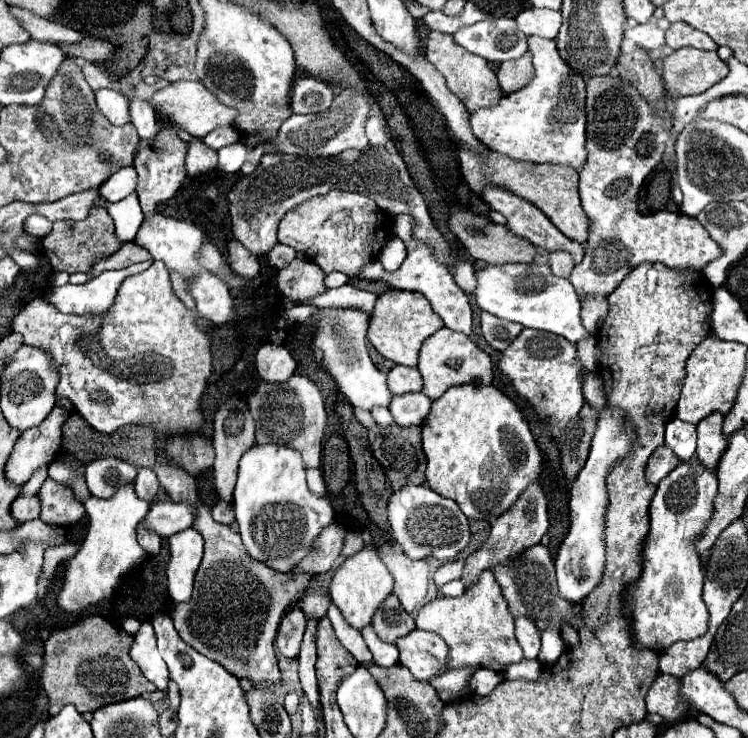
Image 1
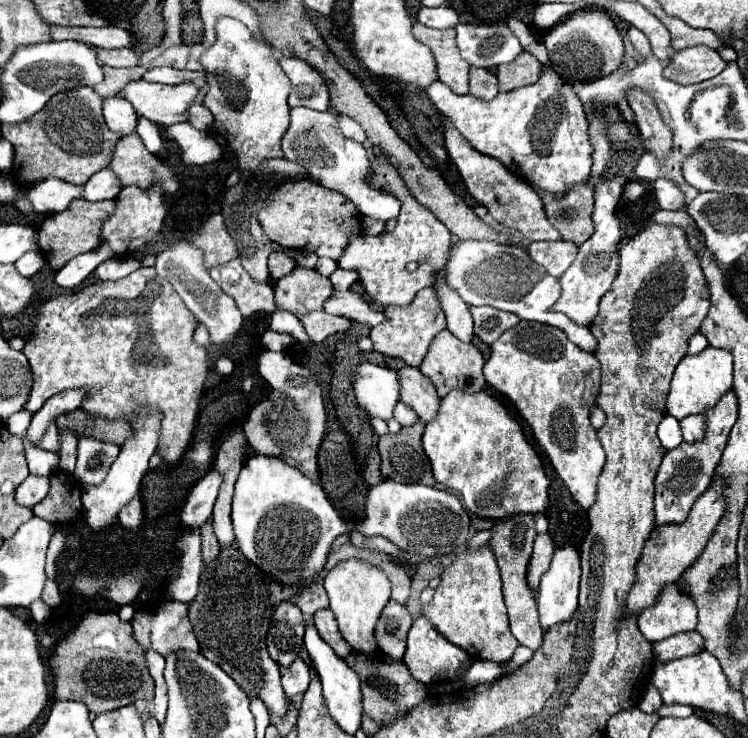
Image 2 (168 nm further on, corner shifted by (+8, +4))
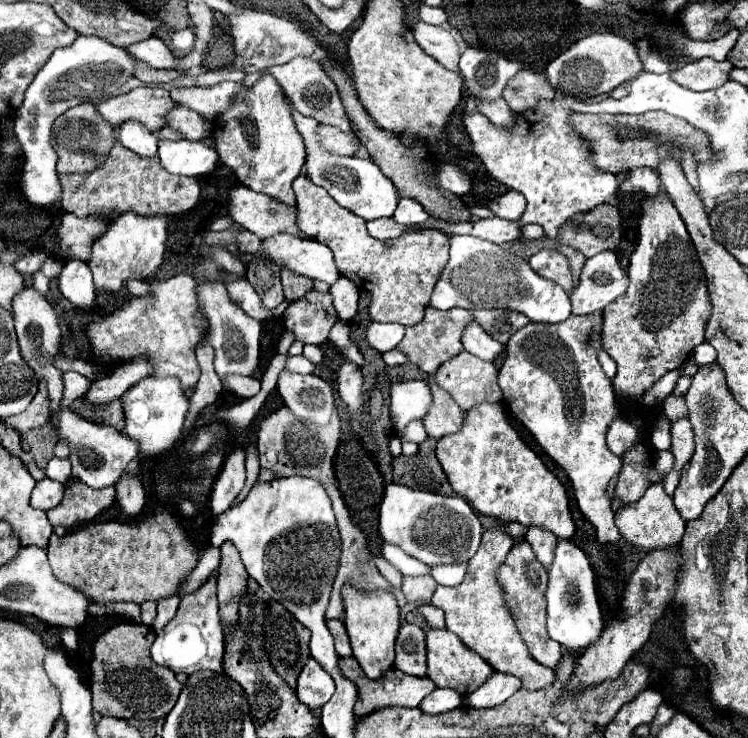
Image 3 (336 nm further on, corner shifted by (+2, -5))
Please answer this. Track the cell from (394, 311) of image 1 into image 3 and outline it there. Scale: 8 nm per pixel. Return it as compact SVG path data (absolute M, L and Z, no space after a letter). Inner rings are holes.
M426 308L426 316L420 324L416 326L410 326L406 328L406 336L404 340L398 344L398 350L406 352L410 362L414 362L416 366L420 366L424 372L428 374L434 374L444 362L452 360L454 356L458 356L464 346L462 346L462 332L464 328L474 320L472 312L470 310L464 310L464 308L452 308L448 312L440 312L436 308Z

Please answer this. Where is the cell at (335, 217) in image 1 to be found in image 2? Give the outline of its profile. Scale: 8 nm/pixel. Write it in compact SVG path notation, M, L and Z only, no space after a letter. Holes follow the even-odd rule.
M298 179L284 183L272 201L258 213L264 233L278 245L316 253L318 257L338 259L350 239L362 233L362 215L356 205L338 191L330 191L310 179Z

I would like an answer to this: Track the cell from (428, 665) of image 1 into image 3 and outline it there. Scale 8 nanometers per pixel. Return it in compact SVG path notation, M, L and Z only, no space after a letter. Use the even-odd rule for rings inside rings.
M446 628L428 630L426 640L428 640L428 674L426 676L432 678L432 682L438 688L452 688L464 696L464 694L478 690L488 680L488 676L492 676L494 668L478 652L464 646L462 640L458 640L454 636L454 632L450 632Z

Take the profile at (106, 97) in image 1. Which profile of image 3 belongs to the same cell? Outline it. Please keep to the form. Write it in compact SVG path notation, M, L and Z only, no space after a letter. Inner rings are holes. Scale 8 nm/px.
M130 120L130 124L122 124L120 126L120 136L118 140L132 152L152 158L158 154L158 138L148 132L142 124L136 124Z

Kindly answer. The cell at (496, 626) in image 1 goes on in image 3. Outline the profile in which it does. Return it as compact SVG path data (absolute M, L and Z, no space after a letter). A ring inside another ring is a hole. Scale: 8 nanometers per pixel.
M498 524L496 528L484 530L482 544L470 560L464 582L454 588L438 586L432 596L432 604L444 610L446 628L452 630L460 640L464 640L468 648L480 652L480 656L484 656L484 660L488 660L488 664L492 664L496 672L522 678L522 688L526 690L540 690L556 680L556 672L544 668L528 654L528 648L520 640L520 634L516 632L516 624L508 608L504 608L504 594L496 584L496 572L500 564L506 560L506 554L512 546L514 538L506 532L506 524Z

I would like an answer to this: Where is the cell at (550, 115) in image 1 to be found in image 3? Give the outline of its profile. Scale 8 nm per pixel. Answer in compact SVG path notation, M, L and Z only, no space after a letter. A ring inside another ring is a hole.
M560 98L548 100L536 108L536 112L524 112L518 116L516 132L504 132L496 128L484 114L466 114L464 126L472 140L472 152L484 162L490 176L506 184L508 188L520 190L526 200L526 212L520 220L510 222L502 218L486 218L478 222L444 222L432 218L422 226L402 226L394 218L378 218L368 222L368 234L376 240L390 240L404 234L408 228L436 228L444 234L470 234L480 240L488 240L494 244L504 244L522 238L522 226L540 224L548 238L556 238L558 230L574 216L588 212L600 204L616 204L618 202L618 180L612 174L600 172L592 168L592 160L588 160L588 144L568 128L568 116L572 110L562 106Z

